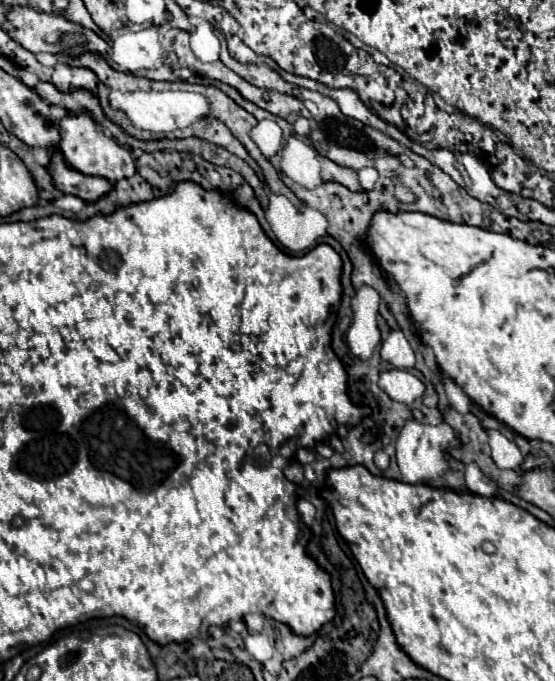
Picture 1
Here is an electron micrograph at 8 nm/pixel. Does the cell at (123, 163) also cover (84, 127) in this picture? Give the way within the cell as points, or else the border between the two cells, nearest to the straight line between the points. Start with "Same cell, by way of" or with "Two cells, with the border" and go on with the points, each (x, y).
Same cell, by way of (101, 148)

